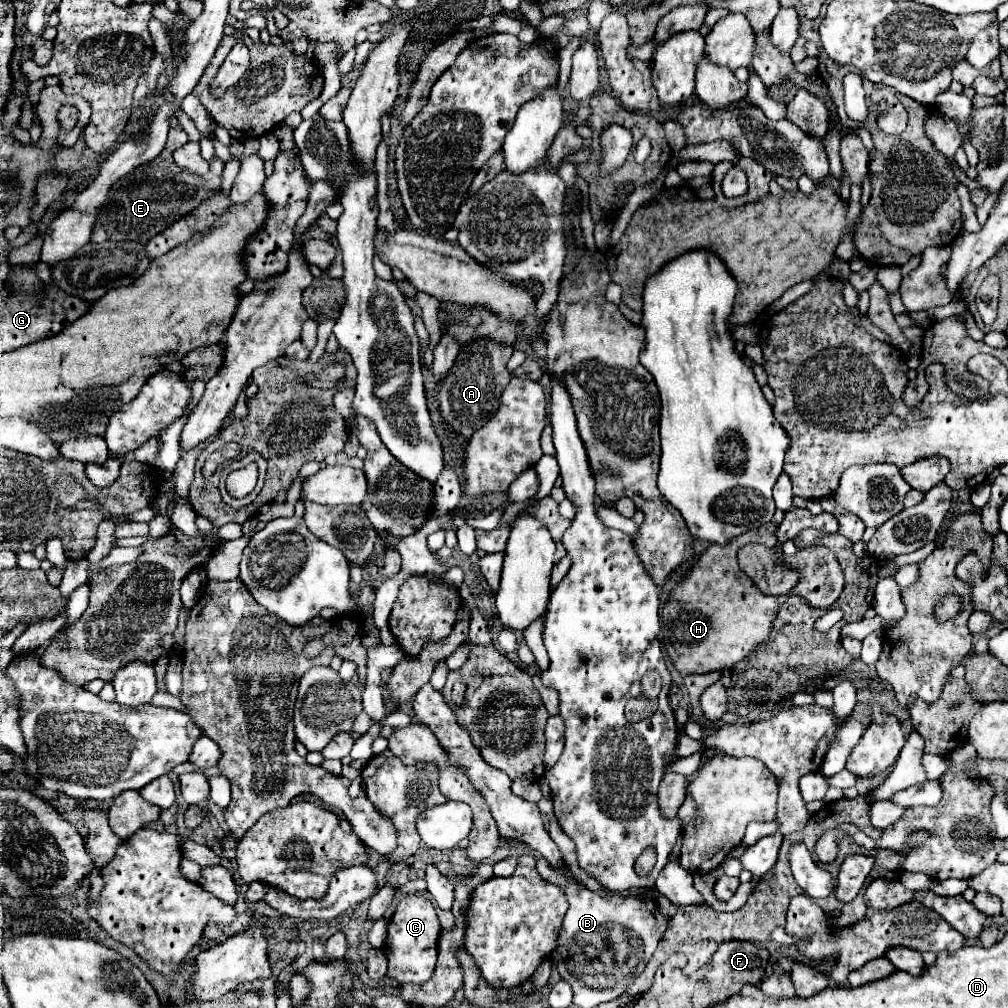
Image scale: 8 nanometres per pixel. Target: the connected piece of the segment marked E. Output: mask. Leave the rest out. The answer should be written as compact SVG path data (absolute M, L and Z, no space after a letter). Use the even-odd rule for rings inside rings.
M181 127L171 129L167 137L167 145L157 155L155 161L137 167L131 175L123 177L111 187L109 199L95 221L91 241L101 243L105 239L113 239L113 241L143 241L145 243L157 233L165 231L167 221L169 225L173 225L175 221L179 221L181 217L197 209L201 201L205 201L211 193L215 193L221 187L221 175L223 175L225 163L219 157L211 159L211 169L203 177L193 175L175 165L171 153L183 147L187 141L189 141L187 133Z

